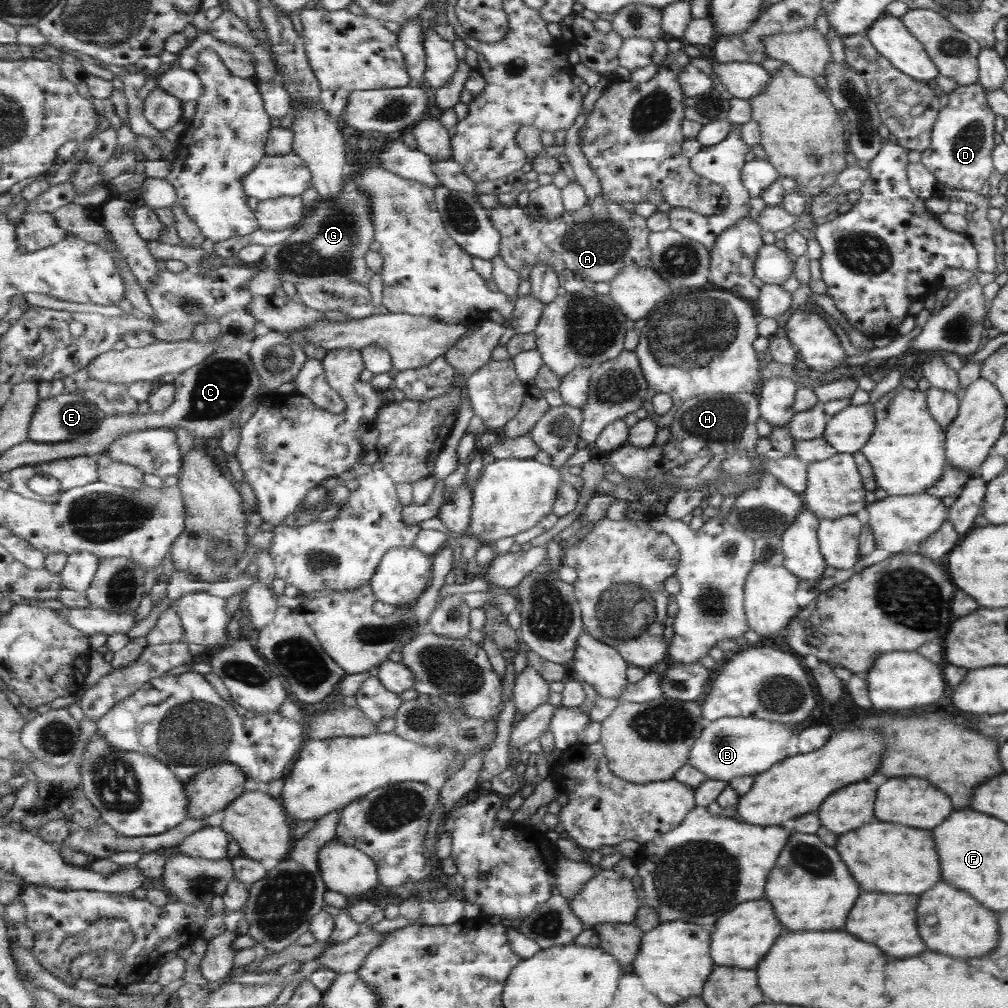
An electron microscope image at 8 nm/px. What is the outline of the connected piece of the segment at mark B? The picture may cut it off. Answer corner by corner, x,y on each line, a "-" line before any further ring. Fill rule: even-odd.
743,716
721,717
705,725
697,744
693,746
689,765
698,768
708,779
728,782
735,776
754,778
787,758
785,749
791,735
789,725

